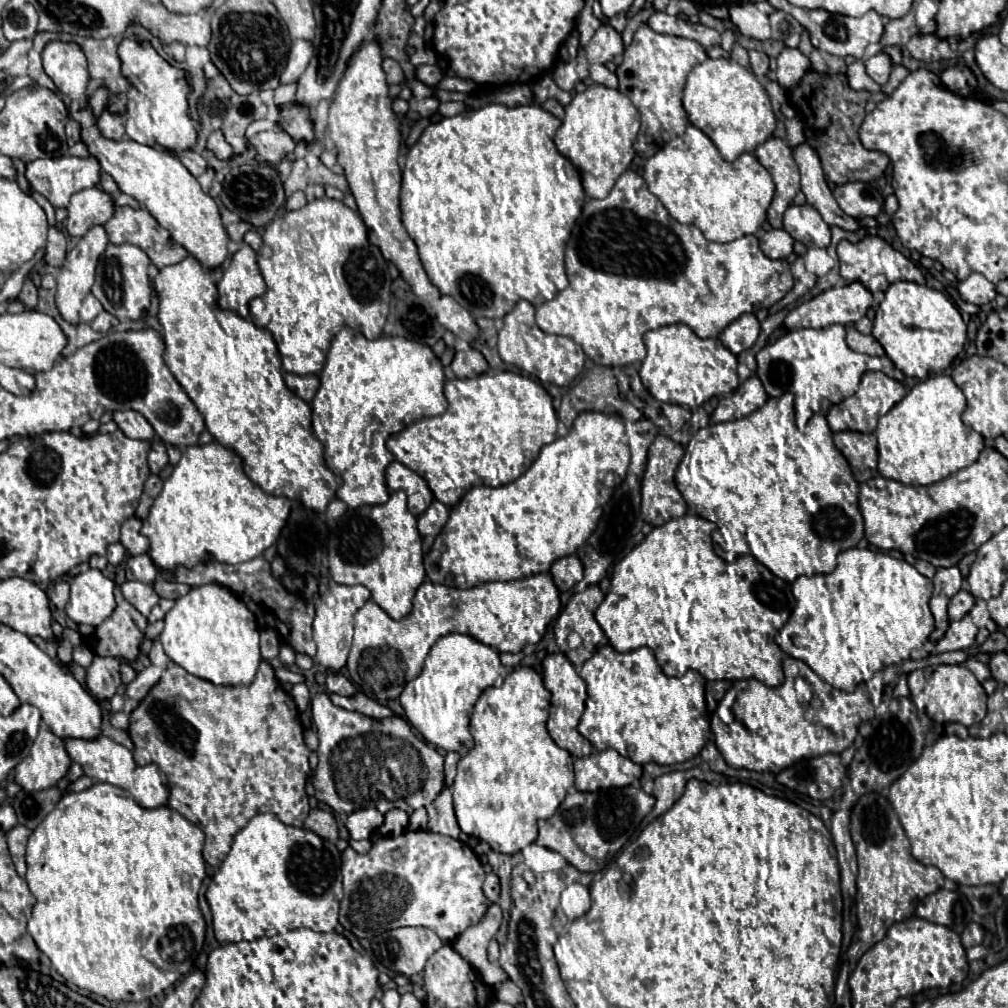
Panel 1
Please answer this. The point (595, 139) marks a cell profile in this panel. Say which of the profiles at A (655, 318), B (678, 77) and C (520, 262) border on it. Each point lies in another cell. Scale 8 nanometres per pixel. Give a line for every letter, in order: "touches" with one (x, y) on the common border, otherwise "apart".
A: touches (610, 189)
B: touches (639, 118)
C: touches (569, 160)

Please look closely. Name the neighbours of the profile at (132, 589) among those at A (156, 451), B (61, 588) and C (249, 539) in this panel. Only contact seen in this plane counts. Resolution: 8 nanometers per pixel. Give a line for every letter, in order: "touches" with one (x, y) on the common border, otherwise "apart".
A: apart
B: apart
C: apart

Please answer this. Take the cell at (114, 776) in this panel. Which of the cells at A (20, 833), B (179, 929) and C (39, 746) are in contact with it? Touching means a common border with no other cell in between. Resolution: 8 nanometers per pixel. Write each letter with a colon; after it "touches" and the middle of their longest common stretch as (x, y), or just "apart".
A: apart
B: touches (112, 784)
C: touches (66, 751)

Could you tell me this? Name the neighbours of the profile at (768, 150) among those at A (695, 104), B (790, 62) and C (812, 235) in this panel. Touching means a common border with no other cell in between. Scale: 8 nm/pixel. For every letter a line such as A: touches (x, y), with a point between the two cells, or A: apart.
A: touches (762, 142)
B: apart
C: touches (784, 213)

